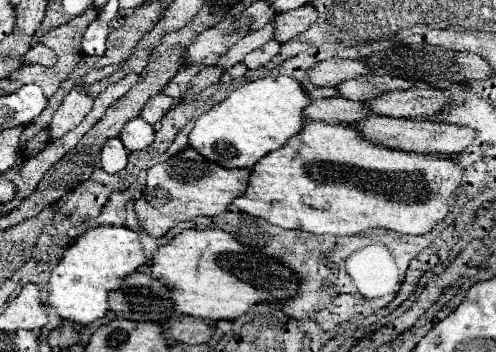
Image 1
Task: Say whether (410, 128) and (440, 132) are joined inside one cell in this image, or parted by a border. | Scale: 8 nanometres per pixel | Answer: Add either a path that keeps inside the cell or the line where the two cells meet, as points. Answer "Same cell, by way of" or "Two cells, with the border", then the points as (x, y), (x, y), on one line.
Same cell, by way of (424, 134)

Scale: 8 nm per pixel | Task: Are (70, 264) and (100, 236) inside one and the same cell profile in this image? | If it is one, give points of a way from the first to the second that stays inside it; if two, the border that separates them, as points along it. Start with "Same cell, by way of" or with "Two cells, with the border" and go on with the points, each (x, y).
Same cell, by way of (87, 253)

